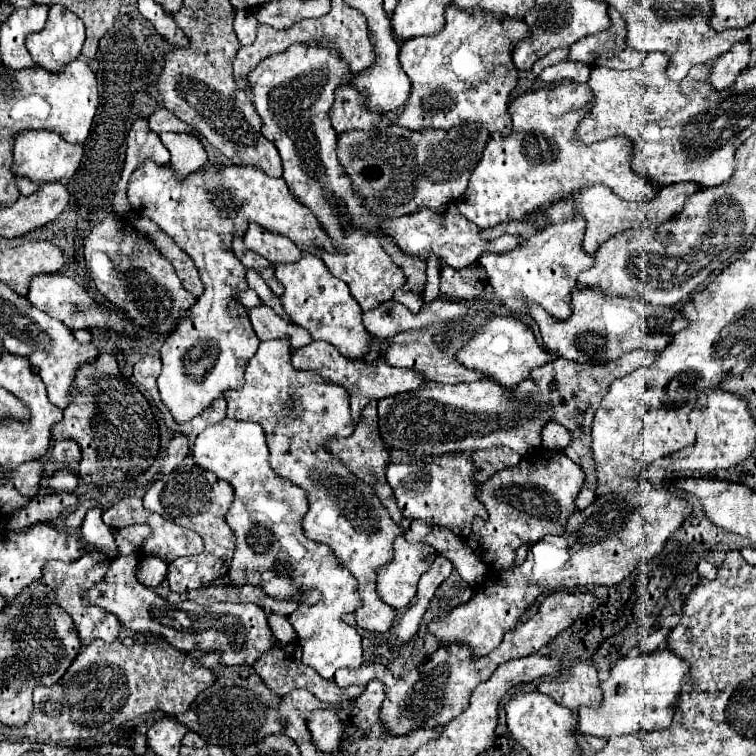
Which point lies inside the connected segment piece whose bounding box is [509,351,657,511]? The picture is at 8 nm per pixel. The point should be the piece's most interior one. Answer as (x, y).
(573, 390)

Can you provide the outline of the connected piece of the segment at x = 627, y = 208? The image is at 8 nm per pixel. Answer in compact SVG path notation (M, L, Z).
M691 181L689 183L663 185L661 189L657 189L657 195L651 201L631 203L631 201L617 197L615 193L611 193L603 185L585 185L579 191L571 193L571 195L559 199L559 201L573 201L573 213L581 215L587 221L587 229L585 229L585 237L583 237L583 249L589 255L593 255L601 241L605 241L611 235L621 233L623 229L639 229L639 227L651 227L651 225L665 223L669 217L673 217L677 211L681 211L685 199L697 189L699 189L699 185L691 183Z

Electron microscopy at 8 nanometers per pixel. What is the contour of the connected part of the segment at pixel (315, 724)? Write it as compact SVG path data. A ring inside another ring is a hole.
M315 709L311 715L307 715L307 729L311 733L313 745L321 753L335 755L341 751L343 741L347 739L343 721L337 717L337 713L327 709Z

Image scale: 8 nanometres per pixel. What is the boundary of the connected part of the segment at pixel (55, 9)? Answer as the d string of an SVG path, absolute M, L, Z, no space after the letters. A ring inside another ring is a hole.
M61 5L51 7L49 19L47 19L47 25L43 27L43 31L31 33L25 39L27 51L31 53L35 65L43 67L51 73L59 73L59 71L63 71L63 67L67 63L75 61L81 55L83 43L85 43L85 25L83 25L83 21L75 13L71 13L67 7L61 7Z

